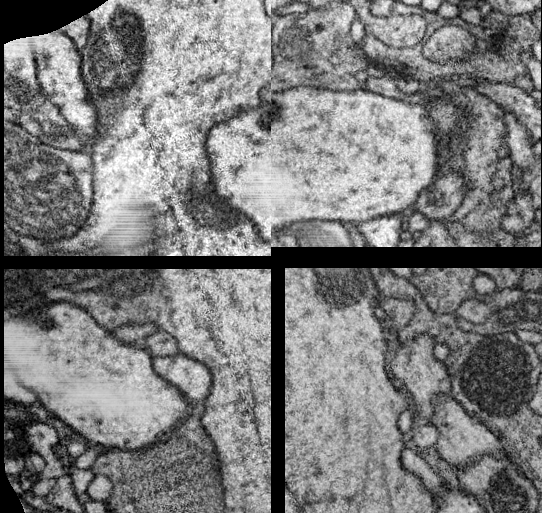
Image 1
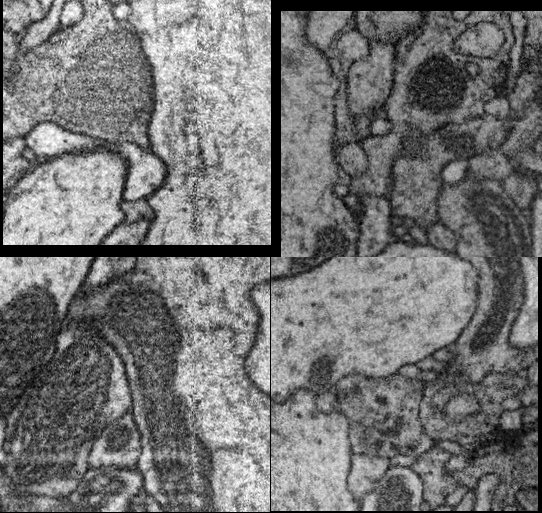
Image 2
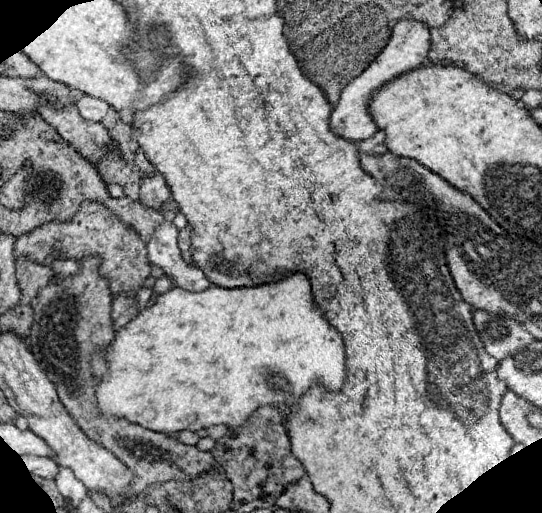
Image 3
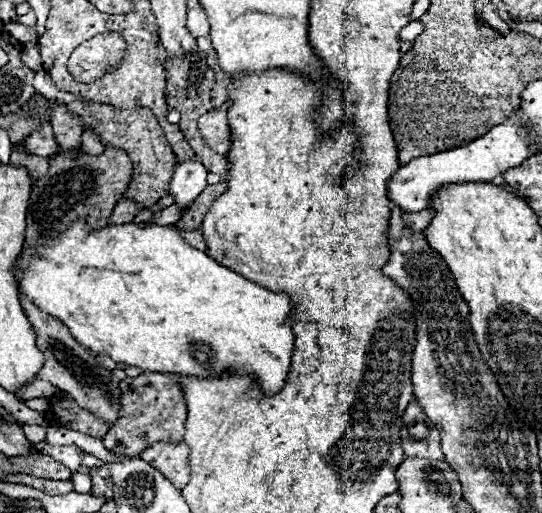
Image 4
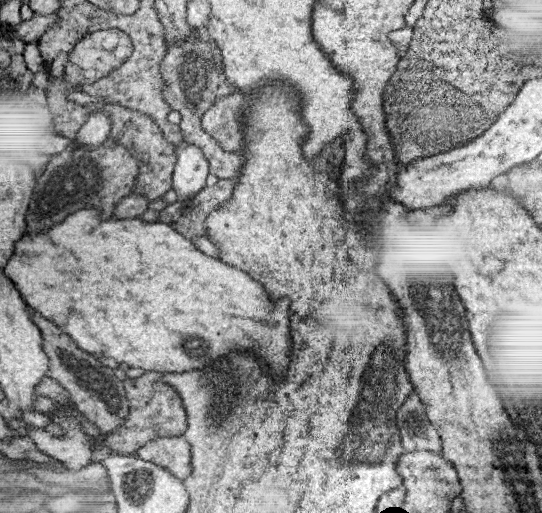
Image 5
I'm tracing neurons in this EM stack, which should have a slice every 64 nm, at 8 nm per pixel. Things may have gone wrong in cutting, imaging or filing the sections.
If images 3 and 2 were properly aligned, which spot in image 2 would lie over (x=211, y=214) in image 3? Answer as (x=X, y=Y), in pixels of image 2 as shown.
(x=308, y=202)

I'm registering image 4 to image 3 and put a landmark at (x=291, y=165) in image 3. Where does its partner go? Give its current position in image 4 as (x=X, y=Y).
(x=333, y=196)

